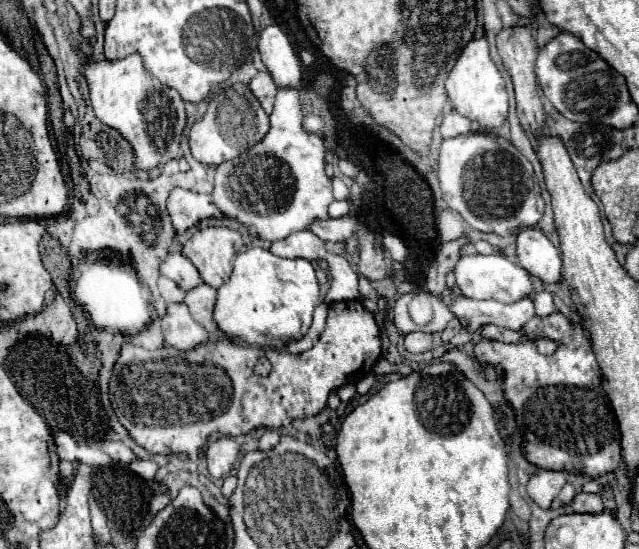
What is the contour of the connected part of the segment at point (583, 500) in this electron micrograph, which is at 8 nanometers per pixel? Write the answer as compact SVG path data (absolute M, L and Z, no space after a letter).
M580 493L580 495L576 495L574 501L570 503L570 509L574 513L592 513L592 515L604 511L600 495L594 495L594 493Z

